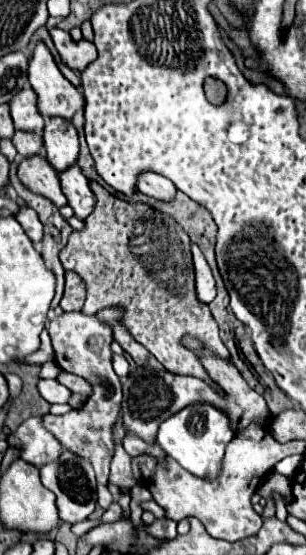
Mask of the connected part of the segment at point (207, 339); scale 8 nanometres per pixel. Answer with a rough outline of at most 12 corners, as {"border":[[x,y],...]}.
{"border":[[97,182],[61,250],[81,312],[121,304],[171,374],[211,384],[183,338],[229,360],[195,296],[187,232]]}

